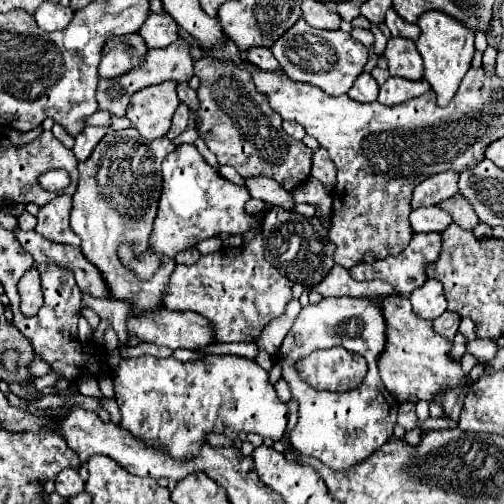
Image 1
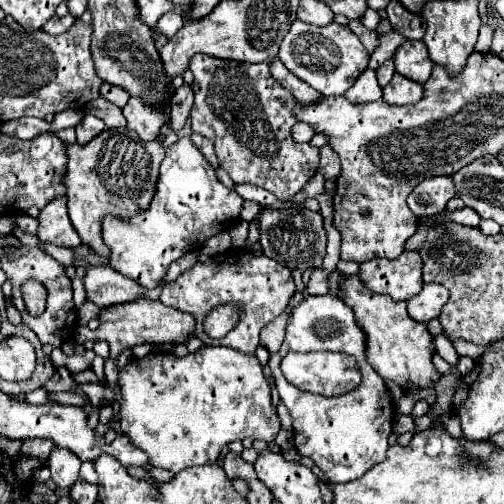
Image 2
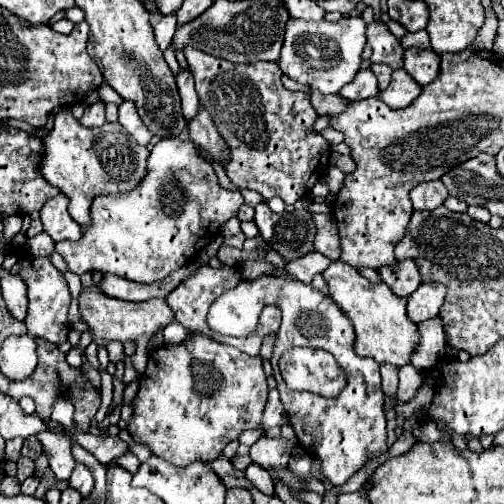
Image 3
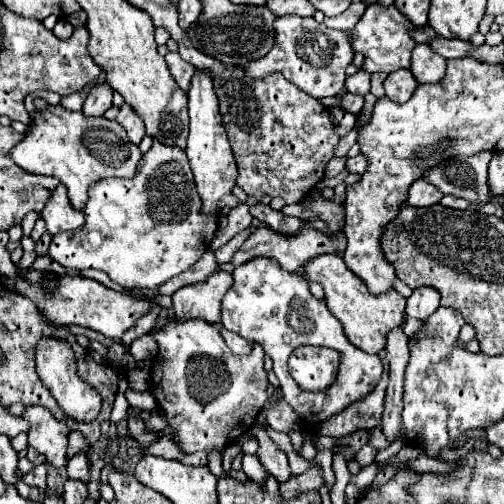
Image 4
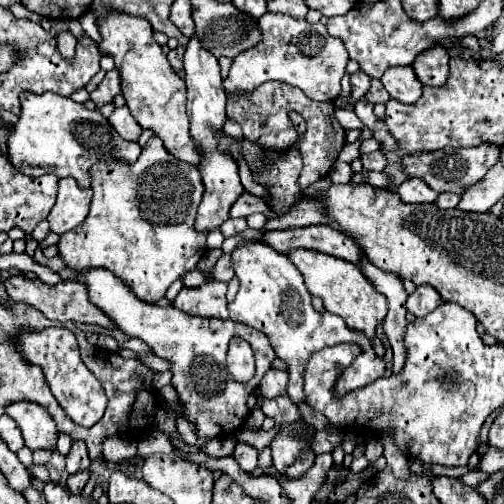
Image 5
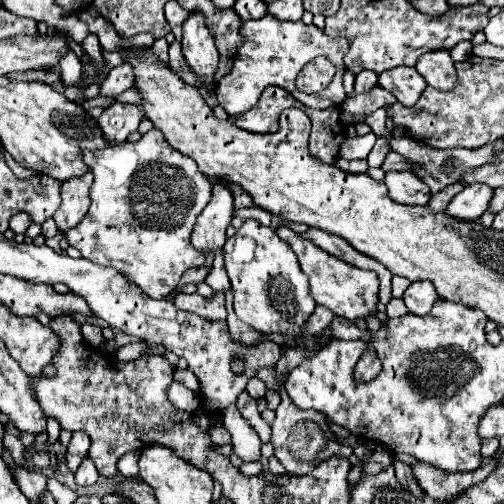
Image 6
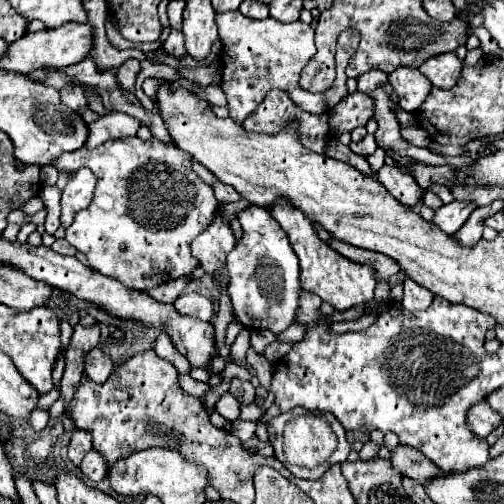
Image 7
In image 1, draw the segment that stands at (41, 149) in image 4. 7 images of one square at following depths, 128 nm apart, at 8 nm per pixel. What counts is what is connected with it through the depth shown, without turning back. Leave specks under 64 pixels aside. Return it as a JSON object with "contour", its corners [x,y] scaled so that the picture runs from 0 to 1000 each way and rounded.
{"contour":[[[250,254],[234,262],[214,262],[190,286],[179,313],[155,325],[159,353],[151,385],[143,389],[147,409],[139,425],[139,448],[163,472],[159,492],[167,508],[202,540],[222,591],[258,595],[266,603],[266,619],[302,615],[321,603],[321,583],[349,520],[325,516],[317,540],[310,540],[302,556],[286,560],[242,528],[230,492],[238,480],[254,480],[266,484],[270,500],[290,496],[313,413],[313,393],[321,381],[317,325],[345,294],[349,286],[337,282],[329,270],[294,282],[274,266],[270,254]]]}

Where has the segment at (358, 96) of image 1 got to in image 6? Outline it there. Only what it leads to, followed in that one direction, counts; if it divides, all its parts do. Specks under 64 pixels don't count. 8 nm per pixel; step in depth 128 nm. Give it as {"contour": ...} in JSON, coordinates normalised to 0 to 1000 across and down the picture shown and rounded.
{"contour":[[[722,139],[722,143],[714,143],[710,151],[706,151],[706,187],[714,187],[714,183],[730,183],[730,179],[738,179],[742,171],[750,167],[750,147],[746,143],[738,143],[738,139]]]}

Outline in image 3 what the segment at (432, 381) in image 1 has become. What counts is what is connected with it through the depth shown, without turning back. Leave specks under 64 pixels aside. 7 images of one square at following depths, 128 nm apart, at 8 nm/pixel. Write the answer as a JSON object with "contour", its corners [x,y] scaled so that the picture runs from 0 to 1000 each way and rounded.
{"contour":[[[679,516],[659,520],[639,540],[651,563],[651,587],[671,603],[671,611],[694,631],[706,675],[702,694],[710,706],[738,706],[746,718],[774,718],[782,726],[802,726],[813,718],[813,698],[829,679],[829,651],[806,627],[806,591],[786,587],[766,563],[730,560],[706,532],[683,524]]]}

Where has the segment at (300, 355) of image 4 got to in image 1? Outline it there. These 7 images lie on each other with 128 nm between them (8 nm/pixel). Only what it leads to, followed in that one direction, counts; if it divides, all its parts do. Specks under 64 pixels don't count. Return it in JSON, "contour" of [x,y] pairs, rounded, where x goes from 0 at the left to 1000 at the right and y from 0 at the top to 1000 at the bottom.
{"contour":[[[671,687],[627,694],[603,714],[591,714],[587,738],[623,774],[690,778],[718,762],[726,746],[726,722],[718,706]]]}

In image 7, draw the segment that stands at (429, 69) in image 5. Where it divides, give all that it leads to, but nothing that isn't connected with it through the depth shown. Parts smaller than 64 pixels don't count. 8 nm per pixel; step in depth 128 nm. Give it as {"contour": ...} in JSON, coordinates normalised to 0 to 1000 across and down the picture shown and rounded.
{"contour":[[[873,107],[861,111],[857,119],[845,119],[833,131],[833,143],[865,171],[865,175],[897,175],[909,167],[913,143],[917,143],[917,119],[901,107]]]}

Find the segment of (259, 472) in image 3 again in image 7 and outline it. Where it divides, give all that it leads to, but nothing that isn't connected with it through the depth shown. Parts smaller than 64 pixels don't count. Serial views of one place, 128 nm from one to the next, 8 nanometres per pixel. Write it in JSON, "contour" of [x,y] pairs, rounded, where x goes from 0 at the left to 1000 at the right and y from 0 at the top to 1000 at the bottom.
{"contour":[[[448,778],[448,782],[437,786],[437,794],[429,798],[429,817],[440,821],[452,837],[460,837],[460,833],[468,833],[472,821],[476,821],[476,802],[472,802],[472,794],[468,794],[456,778]]]}

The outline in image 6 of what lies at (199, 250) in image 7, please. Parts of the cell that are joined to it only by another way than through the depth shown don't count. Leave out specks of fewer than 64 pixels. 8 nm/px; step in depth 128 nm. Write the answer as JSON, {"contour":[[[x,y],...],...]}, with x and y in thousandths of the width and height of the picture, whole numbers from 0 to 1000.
{"contour":[[[417,353],[421,365],[421,397],[397,421],[389,437],[389,452],[381,460],[381,488],[405,504],[433,500],[444,492],[448,480],[448,452],[460,437],[460,381],[452,369],[437,365],[429,353]]]}

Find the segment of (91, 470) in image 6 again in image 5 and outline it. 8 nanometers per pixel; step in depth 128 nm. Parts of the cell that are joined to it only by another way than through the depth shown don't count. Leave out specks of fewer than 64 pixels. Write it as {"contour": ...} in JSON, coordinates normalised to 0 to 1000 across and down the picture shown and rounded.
{"contour":[[[159,933],[159,937],[143,940],[131,960],[135,960],[135,968],[139,968],[143,980],[159,980],[163,968],[167,968],[167,960],[175,956],[175,948],[179,948],[179,933]]]}

